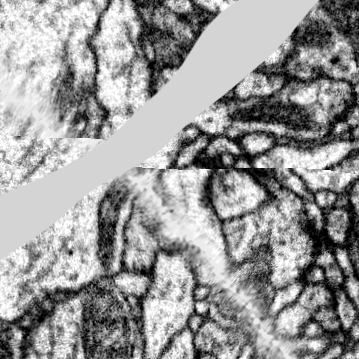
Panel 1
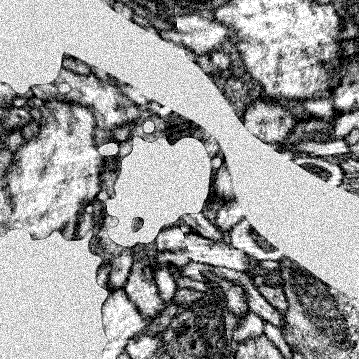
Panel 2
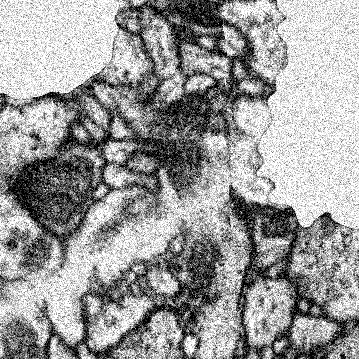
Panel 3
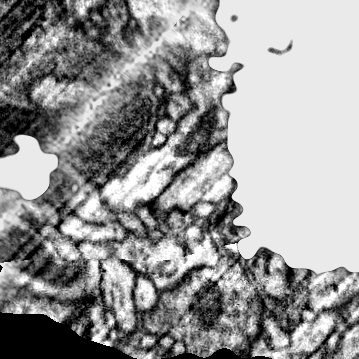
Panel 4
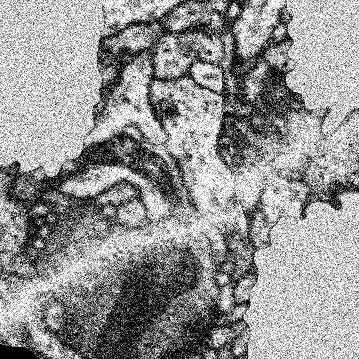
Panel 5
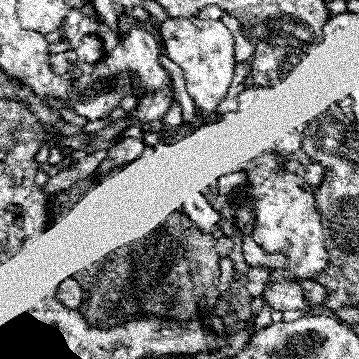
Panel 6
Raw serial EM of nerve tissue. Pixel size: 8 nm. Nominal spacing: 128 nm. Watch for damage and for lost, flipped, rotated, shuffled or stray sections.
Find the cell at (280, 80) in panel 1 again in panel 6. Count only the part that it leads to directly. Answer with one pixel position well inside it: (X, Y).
(290, 13)

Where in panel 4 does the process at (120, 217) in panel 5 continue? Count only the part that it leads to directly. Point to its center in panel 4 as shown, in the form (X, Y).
(179, 106)

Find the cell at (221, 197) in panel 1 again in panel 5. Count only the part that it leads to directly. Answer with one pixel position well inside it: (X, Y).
(254, 28)

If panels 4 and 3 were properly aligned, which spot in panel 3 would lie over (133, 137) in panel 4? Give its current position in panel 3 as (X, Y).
(79, 192)

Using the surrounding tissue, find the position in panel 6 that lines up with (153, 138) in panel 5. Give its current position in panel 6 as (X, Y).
(163, 68)

